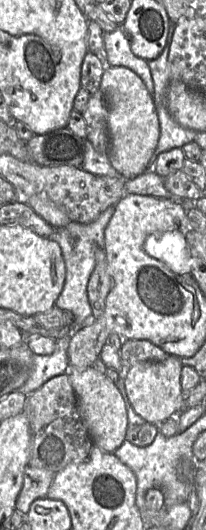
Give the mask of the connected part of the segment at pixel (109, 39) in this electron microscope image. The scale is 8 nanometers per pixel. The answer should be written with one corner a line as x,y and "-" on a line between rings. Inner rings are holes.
121,25
112,32
104,33
104,44
109,66
123,66
134,71
154,99
154,82
148,61
133,54
128,37

